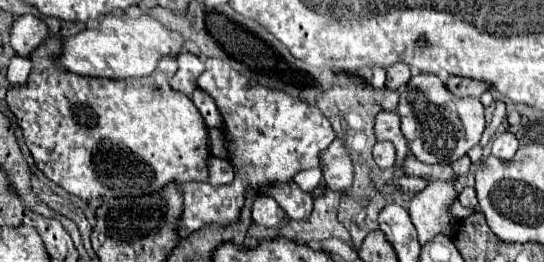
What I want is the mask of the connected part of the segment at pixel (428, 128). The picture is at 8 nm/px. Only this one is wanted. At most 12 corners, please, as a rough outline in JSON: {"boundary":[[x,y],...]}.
{"boundary":[[434,74],[400,88],[412,154],[452,164],[486,128],[478,98],[458,98]]}

